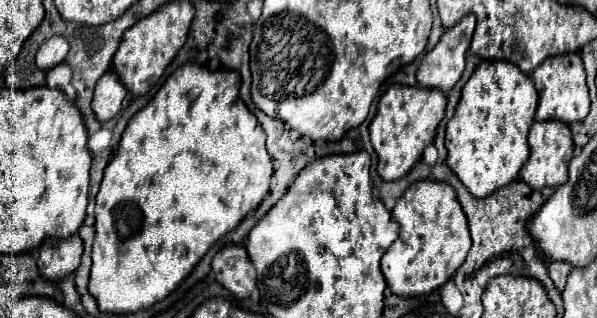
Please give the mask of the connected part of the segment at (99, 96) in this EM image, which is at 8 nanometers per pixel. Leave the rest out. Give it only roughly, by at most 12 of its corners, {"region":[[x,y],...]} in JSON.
{"region":[[113,71],[95,87],[93,111],[101,123],[121,111],[125,87]]}

